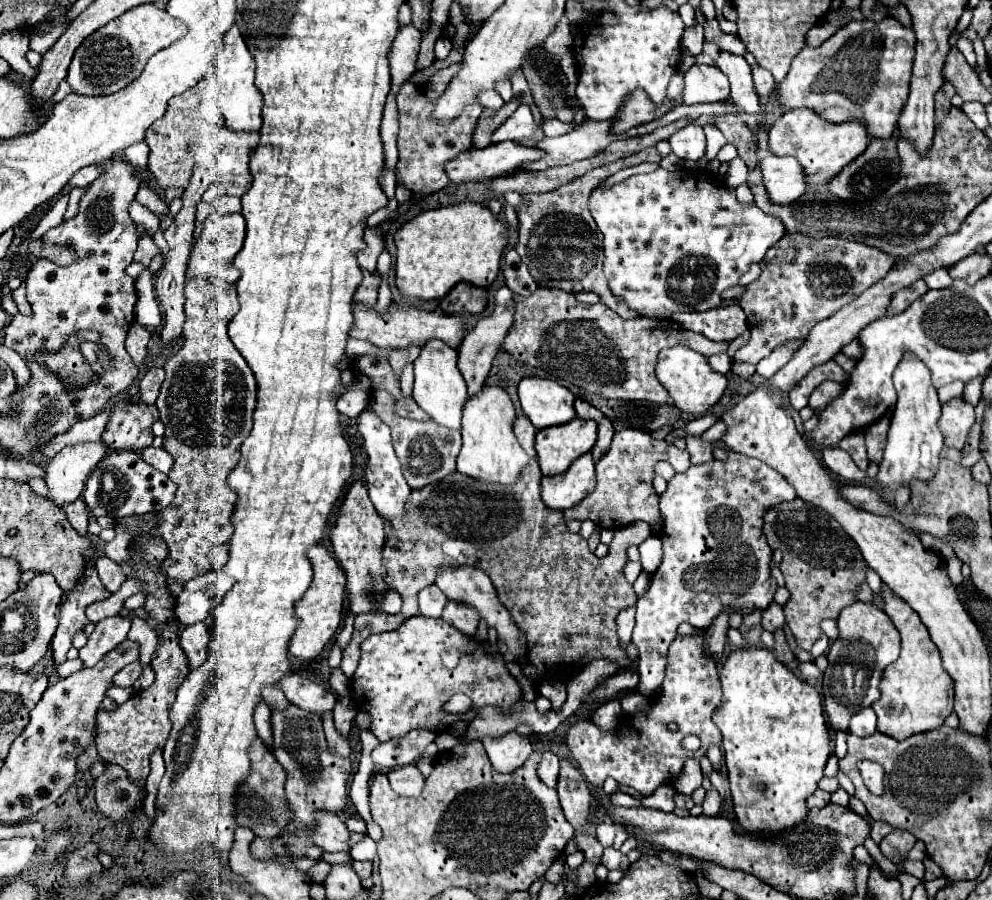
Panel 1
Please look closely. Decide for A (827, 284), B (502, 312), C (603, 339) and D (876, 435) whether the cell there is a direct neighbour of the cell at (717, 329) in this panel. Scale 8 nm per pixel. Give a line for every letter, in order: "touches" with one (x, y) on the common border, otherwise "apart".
A: touches (745, 315)
B: apart
C: touches (698, 332)
D: apart

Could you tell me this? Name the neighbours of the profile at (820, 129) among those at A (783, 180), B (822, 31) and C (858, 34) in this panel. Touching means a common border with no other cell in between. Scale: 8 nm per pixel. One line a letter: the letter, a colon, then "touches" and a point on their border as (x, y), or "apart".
A: touches (798, 161)
B: apart
C: touches (835, 121)

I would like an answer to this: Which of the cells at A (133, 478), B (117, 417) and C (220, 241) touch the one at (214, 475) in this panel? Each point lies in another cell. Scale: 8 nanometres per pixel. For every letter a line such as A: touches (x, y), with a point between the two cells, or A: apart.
A: touches (174, 492)
B: touches (157, 410)
C: touches (211, 281)

